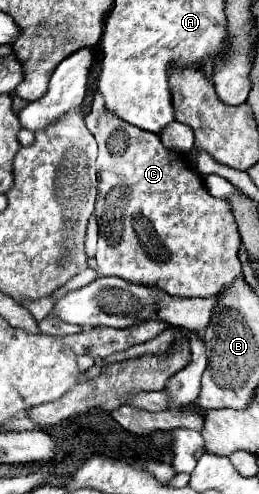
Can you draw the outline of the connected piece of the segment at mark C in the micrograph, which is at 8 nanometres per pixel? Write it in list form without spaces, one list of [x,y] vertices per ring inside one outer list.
[[[107,108],[99,116],[95,140],[99,144],[99,194],[95,202],[95,216],[99,222],[99,244],[95,258],[99,276],[119,276],[135,284],[155,284],[167,294],[183,298],[207,298],[219,294],[241,276],[241,262],[237,258],[241,236],[231,214],[231,206],[227,200],[213,198],[207,192],[201,174],[193,170],[187,156],[167,150],[159,136],[135,128]]]

